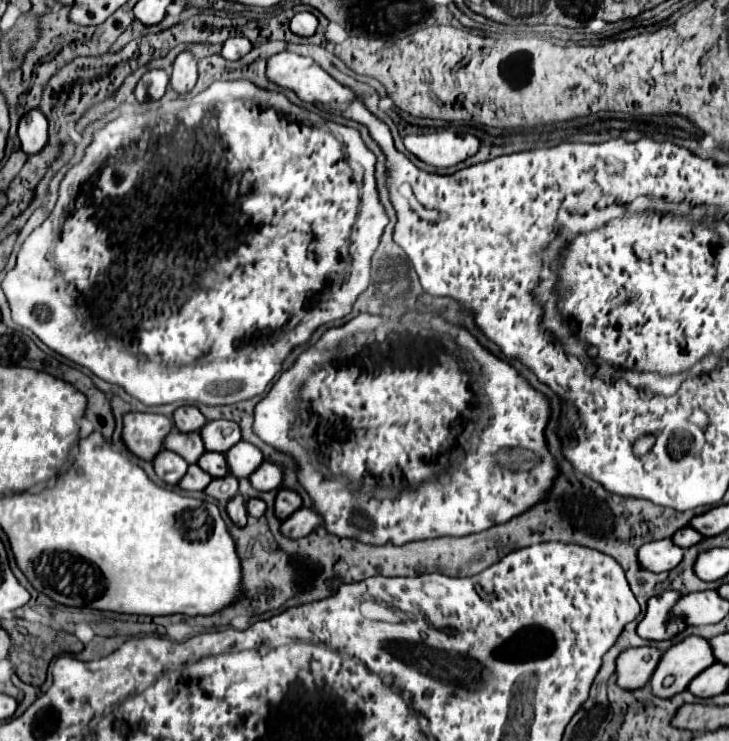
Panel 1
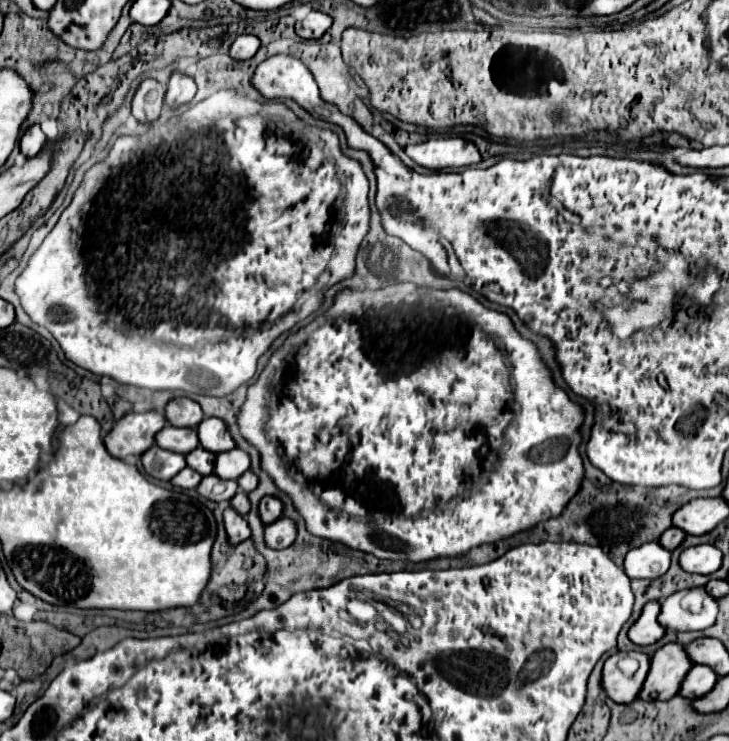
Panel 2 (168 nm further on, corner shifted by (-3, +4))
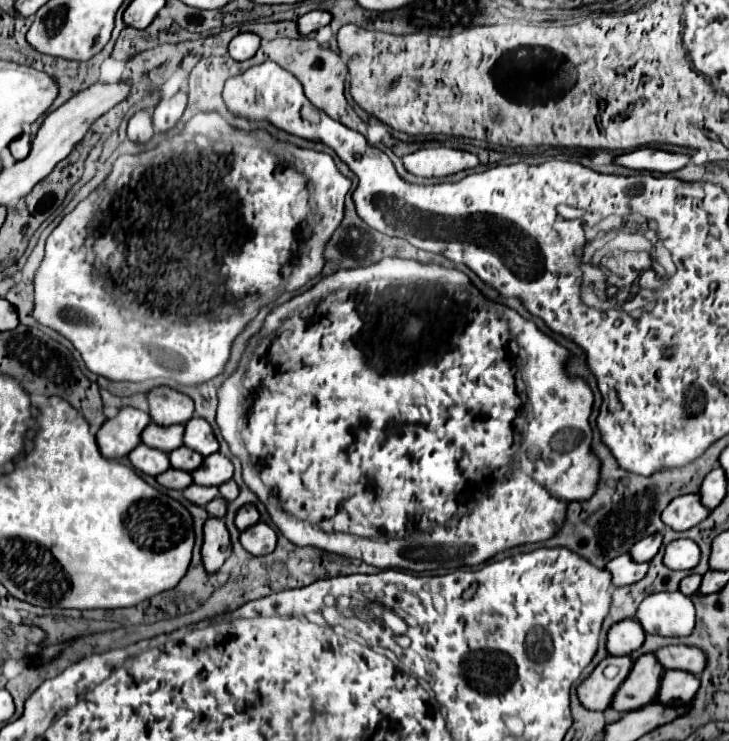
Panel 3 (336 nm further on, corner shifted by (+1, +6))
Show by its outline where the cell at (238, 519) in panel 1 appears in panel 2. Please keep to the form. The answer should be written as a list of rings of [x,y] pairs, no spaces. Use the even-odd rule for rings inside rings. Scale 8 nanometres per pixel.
[[[229,505],[225,509],[225,529],[227,529],[227,535],[229,535],[229,541],[233,545],[245,541],[251,537],[251,529],[249,529],[249,523],[245,521],[243,515],[239,515],[237,511],[233,511],[233,507]]]

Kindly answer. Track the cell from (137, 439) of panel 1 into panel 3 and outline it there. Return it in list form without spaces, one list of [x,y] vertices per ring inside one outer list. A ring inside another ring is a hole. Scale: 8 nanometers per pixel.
[[[121,407],[119,413],[107,419],[97,431],[99,451],[107,459],[119,459],[141,443],[141,431],[149,425],[151,417],[135,407]]]

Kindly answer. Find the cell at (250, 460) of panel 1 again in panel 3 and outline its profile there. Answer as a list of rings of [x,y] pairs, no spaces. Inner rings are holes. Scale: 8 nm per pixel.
[[[213,453],[205,457],[205,461],[201,463],[201,469],[195,469],[191,477],[197,485],[217,485],[219,487],[221,483],[233,477],[233,463],[225,455]]]

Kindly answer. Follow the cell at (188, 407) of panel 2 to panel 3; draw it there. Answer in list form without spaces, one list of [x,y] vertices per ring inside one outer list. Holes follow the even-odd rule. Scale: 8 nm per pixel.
[[[155,387],[147,393],[149,415],[157,425],[187,423],[193,417],[193,401],[185,393],[171,387]]]

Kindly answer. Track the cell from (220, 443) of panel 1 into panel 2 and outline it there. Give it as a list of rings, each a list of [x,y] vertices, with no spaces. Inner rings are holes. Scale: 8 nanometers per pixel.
[[[203,419],[197,427],[201,447],[211,453],[223,453],[235,447],[235,441],[221,419]]]

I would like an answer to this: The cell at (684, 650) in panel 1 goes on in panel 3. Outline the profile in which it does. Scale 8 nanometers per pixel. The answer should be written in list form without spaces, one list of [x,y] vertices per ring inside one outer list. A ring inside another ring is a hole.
[[[641,655],[629,673],[629,677],[621,683],[621,689],[613,695],[611,709],[617,709],[619,713],[633,711],[637,707],[645,707],[655,701],[659,681],[663,675],[663,667],[657,663],[657,659],[649,655]]]

